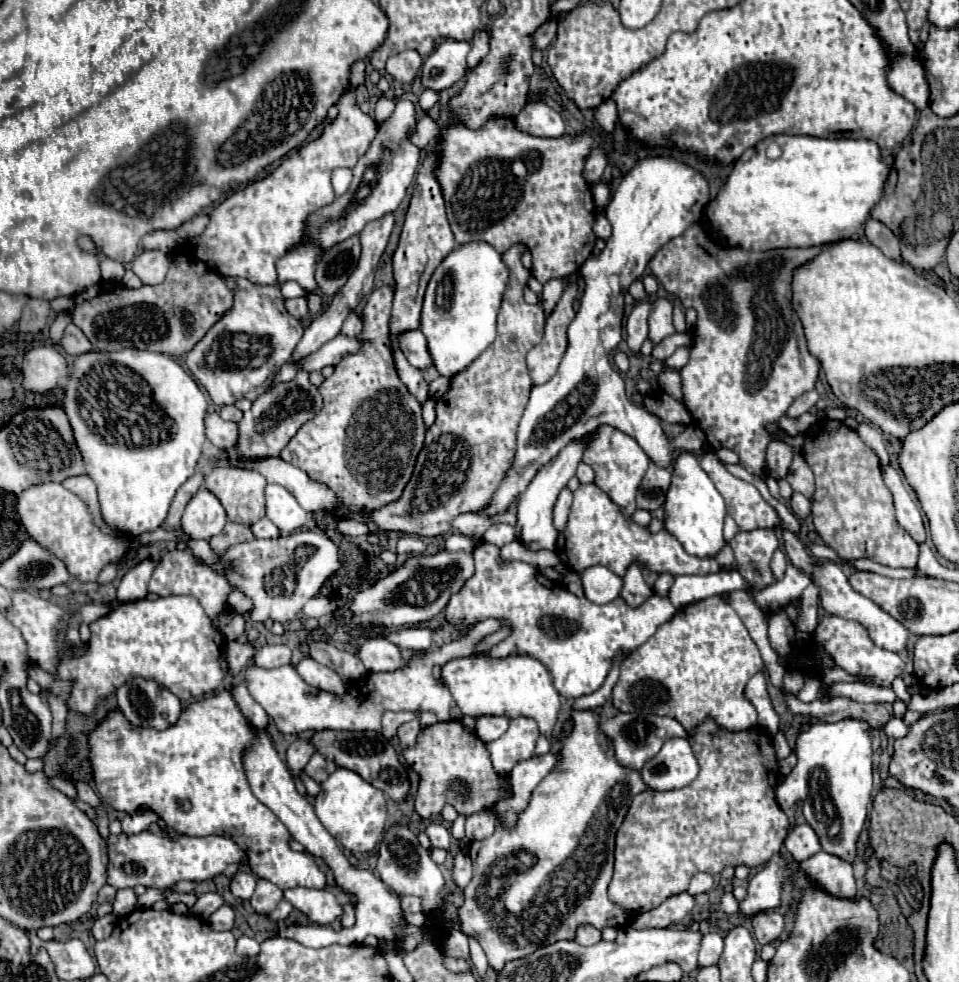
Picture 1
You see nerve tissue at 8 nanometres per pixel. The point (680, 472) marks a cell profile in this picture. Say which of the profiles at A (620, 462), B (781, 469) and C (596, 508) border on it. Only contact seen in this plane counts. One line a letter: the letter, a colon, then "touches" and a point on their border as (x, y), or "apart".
A: apart
B: apart
C: touches (684, 548)

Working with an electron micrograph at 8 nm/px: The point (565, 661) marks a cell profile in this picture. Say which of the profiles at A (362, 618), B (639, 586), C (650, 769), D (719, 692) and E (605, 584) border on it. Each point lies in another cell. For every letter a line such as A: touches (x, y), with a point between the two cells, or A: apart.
A: touches (466, 580)
B: touches (638, 604)
C: apart
D: touches (652, 634)
E: touches (601, 603)

